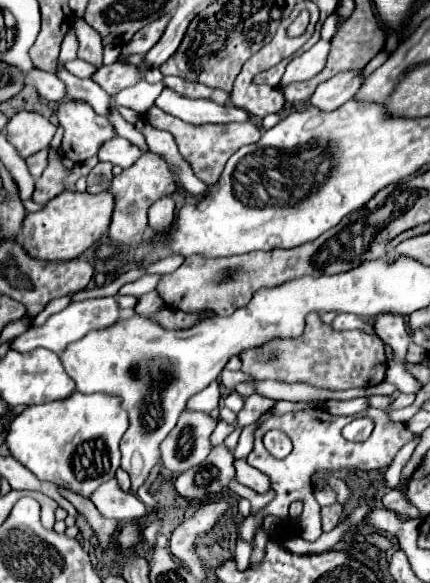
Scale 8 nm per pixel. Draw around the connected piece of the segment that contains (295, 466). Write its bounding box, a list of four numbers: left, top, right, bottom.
[238,407,414,545]

